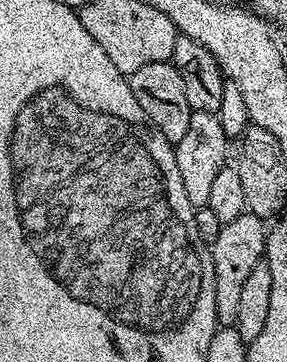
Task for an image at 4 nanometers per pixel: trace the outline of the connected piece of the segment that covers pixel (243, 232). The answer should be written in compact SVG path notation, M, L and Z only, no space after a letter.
M247 210L234 218L234 222L220 225L218 238L214 238L210 245L214 262L214 310L217 325L235 325L246 278L250 278L250 270L254 270L254 266L264 260L264 243L267 240L268 228L265 221Z

